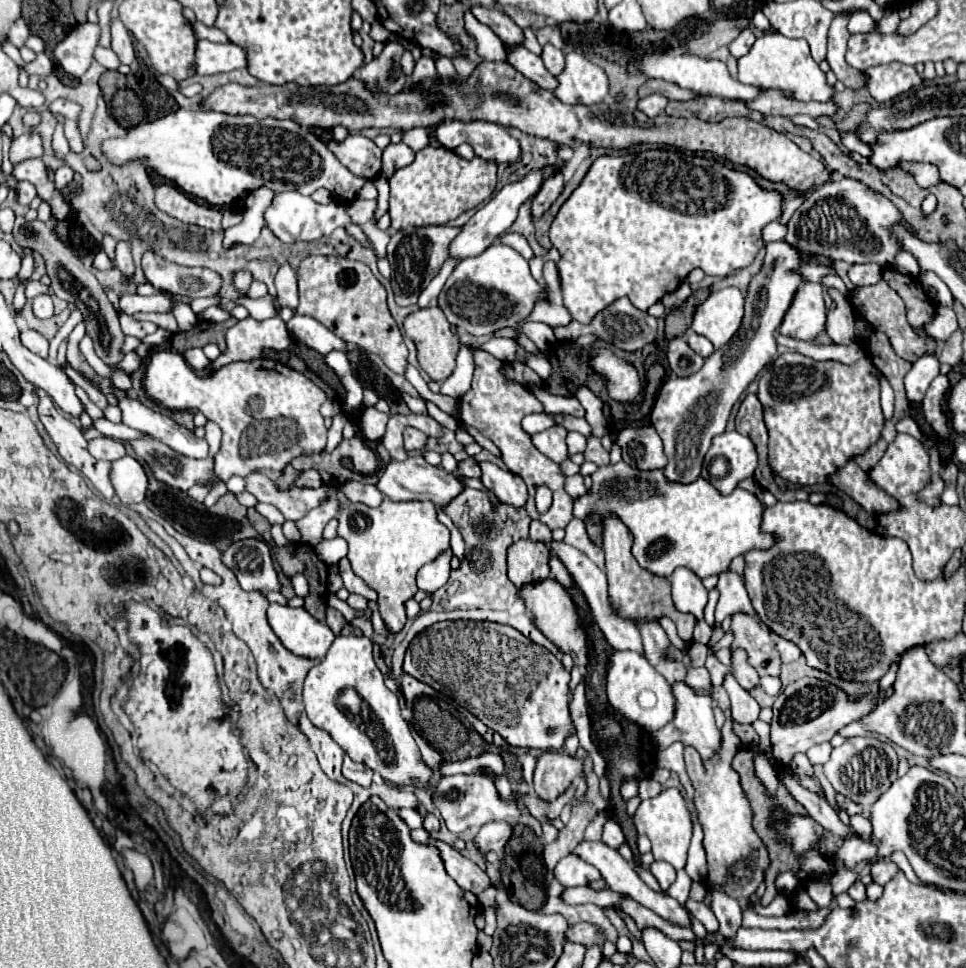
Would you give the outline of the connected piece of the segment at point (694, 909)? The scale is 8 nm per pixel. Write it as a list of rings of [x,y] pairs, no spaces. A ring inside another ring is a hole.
[[[691,898],[685,902],[685,908],[695,916],[695,920],[699,920],[707,928],[707,932],[717,932],[719,922],[713,916],[711,908],[707,908],[703,902],[697,902],[697,900],[691,900]]]

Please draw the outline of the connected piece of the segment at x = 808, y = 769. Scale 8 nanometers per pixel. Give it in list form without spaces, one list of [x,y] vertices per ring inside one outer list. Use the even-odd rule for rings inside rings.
[[[797,754],[797,756],[793,756],[793,760],[791,760],[791,770],[793,770],[797,776],[815,776],[813,764],[809,762],[807,754]]]

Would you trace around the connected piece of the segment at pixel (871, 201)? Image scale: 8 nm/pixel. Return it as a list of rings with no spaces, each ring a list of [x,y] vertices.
[[[841,178],[839,182],[819,186],[805,198],[801,208],[795,210],[787,222],[787,236],[783,240],[789,240],[789,244],[793,244],[793,248],[801,248],[801,252],[817,252],[817,256],[829,256],[829,260],[835,262],[875,262],[879,266],[889,266],[901,252],[901,248],[897,248],[897,240],[889,236],[889,228],[893,228],[897,220],[913,232],[913,226],[903,220],[891,200],[873,192],[859,180]]]

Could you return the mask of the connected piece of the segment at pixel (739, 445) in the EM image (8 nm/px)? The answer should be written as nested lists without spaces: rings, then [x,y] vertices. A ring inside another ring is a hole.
[[[723,432],[713,438],[713,444],[709,452],[705,454],[705,464],[701,470],[701,476],[713,484],[721,494],[729,494],[737,488],[737,484],[745,478],[751,478],[757,468],[757,454],[751,438],[739,434],[739,432]],[[723,456],[729,462],[729,472],[721,480],[709,478],[709,464],[713,458]]]

